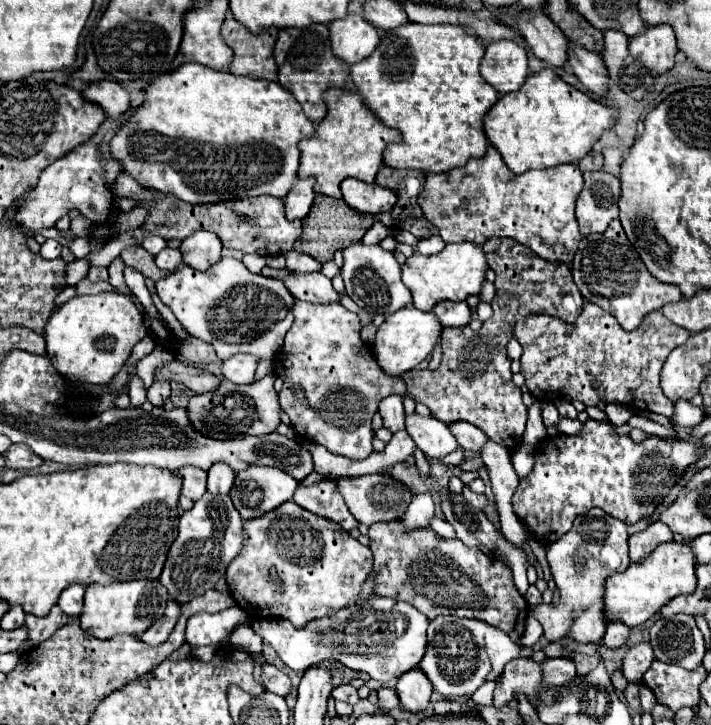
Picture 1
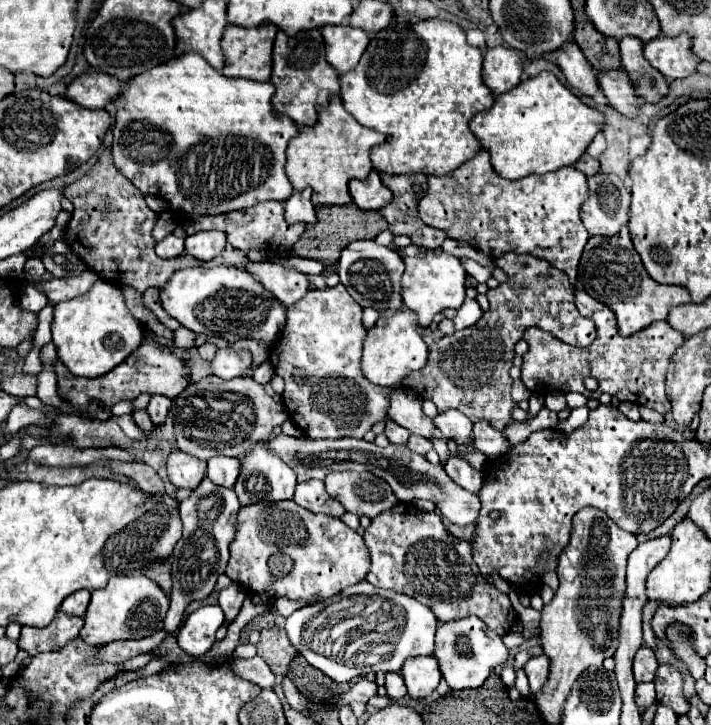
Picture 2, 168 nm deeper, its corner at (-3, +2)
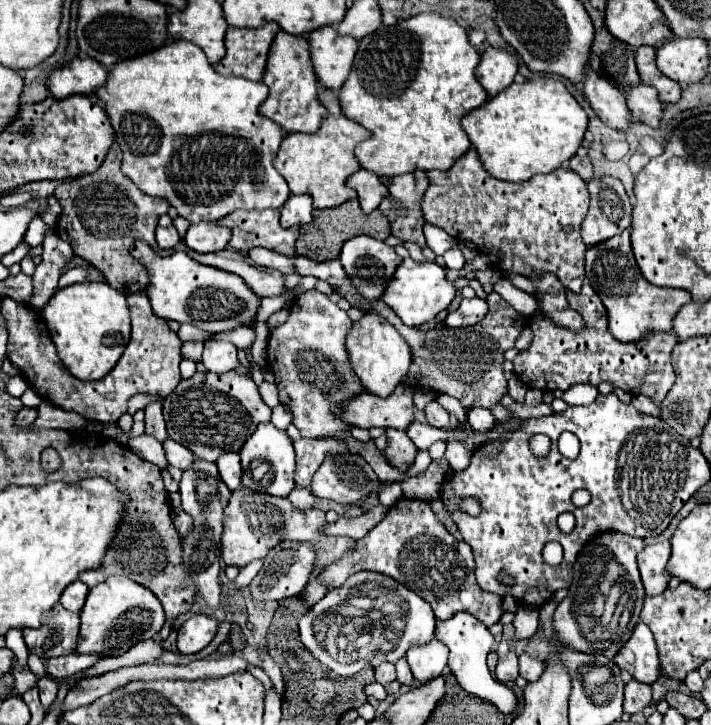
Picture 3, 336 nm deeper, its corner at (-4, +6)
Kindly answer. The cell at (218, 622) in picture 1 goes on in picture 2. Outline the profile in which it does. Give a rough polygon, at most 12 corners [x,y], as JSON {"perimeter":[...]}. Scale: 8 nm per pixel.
{"perimeter":[[218,604],[202,606],[186,618],[176,636],[190,656],[212,648],[224,624]]}

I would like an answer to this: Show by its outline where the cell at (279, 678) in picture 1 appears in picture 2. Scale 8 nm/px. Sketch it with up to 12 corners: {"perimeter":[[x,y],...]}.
{"perimeter":[[260,656],[230,660],[236,674],[274,688],[274,672]]}

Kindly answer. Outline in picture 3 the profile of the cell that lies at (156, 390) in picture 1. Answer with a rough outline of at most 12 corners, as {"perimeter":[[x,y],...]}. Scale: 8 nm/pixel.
{"perimeter":[[161,402],[145,408],[145,432],[165,442],[169,438]]}

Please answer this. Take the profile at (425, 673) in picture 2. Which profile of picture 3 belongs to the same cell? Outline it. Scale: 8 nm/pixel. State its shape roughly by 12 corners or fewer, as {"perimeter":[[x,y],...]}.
{"perimeter":[[437,638],[407,652],[421,684],[441,676],[447,646]]}

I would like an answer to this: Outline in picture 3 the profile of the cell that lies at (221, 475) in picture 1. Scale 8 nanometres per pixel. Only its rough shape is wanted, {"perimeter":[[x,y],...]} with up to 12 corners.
{"perimeter":[[237,452],[221,454],[217,468],[229,490],[241,486]]}

